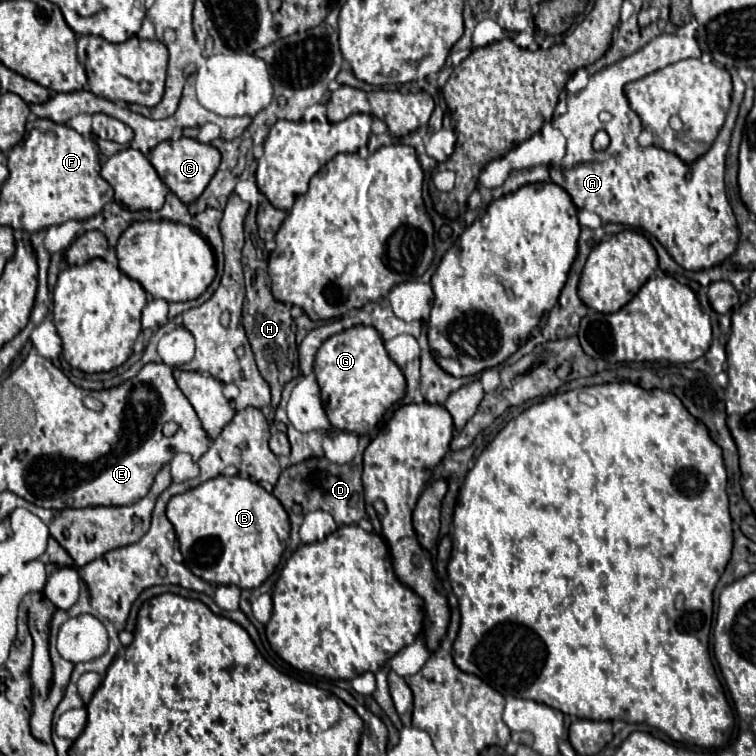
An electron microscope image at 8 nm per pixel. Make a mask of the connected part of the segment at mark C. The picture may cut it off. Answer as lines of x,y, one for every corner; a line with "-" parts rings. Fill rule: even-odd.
180,137
176,141
162,141
152,149
150,163
158,171
160,179
168,185
172,193
176,193
184,203
190,203
202,195
206,185
210,183
212,175
218,171
220,165
220,151
212,145
200,143
190,137

